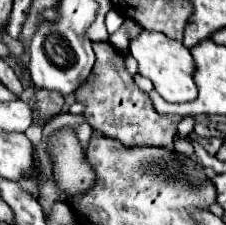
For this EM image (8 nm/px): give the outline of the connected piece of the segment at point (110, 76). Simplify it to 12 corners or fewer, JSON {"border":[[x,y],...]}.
{"border":[[109,42],[93,44],[83,116],[127,146],[169,146],[181,118],[163,116]]}

